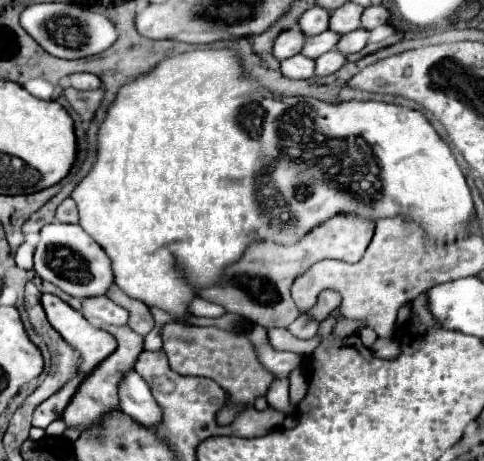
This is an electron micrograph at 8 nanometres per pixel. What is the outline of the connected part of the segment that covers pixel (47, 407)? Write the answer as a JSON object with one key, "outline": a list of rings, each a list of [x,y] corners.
{"outline":[[[66,384],[60,392],[56,392],[54,396],[50,396],[48,400],[44,400],[44,402],[34,410],[32,426],[46,428],[50,422],[54,422],[56,418],[60,418],[62,412],[64,412],[64,408],[68,406],[72,394],[74,394],[74,386]]]}

